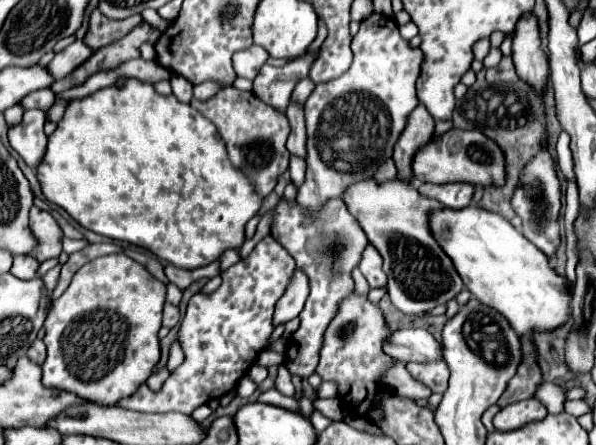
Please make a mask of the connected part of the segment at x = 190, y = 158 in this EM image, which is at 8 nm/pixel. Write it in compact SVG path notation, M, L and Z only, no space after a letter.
M133 77L125 79L123 85L111 85L111 87L95 91L93 95L89 95L85 99L69 101L63 119L57 123L57 129L49 135L47 151L41 159L41 163L37 165L35 173L37 173L37 181L41 185L43 195L51 203L63 207L81 227L85 227L93 233L99 233L103 237L109 237L109 239L141 245L141 247L153 251L159 259L169 261L183 269L197 269L197 267L209 265L211 261L219 259L225 249L239 249L241 243L245 241L247 221L253 215L257 215L261 209L261 201L259 201L259 197L255 197L255 191L251 189L251 183L247 181L247 177L243 177L243 173L239 173L239 169L235 169L229 163L225 143L219 137L215 125L211 121L207 121L203 115L199 115L189 103L179 101L175 95L161 95L155 91L153 83L149 83L149 81L143 83Z

